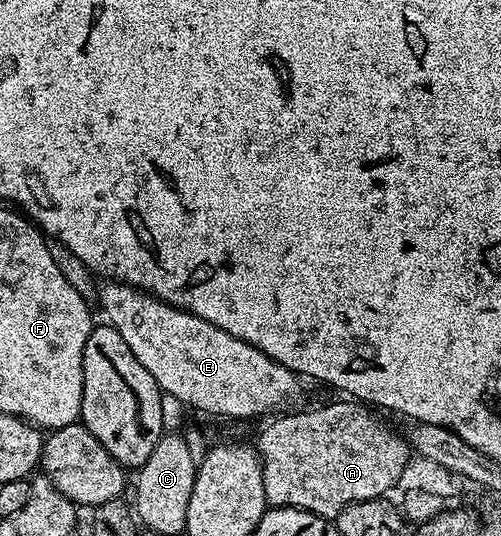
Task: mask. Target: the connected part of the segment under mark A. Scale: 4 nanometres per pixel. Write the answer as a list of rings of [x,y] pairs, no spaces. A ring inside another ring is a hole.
[[[342,398],[339,404],[326,404],[311,412],[294,412],[291,416],[279,415],[274,418],[279,420],[271,419],[271,424],[259,434],[256,441],[258,457],[262,459],[267,505],[299,508],[317,516],[337,518],[349,504],[385,497],[386,491],[399,483],[401,472],[412,459],[412,449],[406,443],[405,435],[398,433],[397,436],[373,414],[375,415],[367,405]]]

